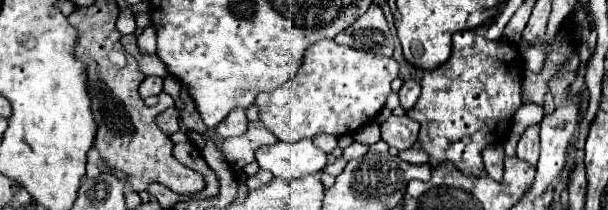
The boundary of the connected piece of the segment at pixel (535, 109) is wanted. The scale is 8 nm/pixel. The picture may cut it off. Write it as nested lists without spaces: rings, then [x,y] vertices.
[[[526,102],[524,106],[520,106],[520,110],[516,112],[514,120],[512,120],[512,126],[508,130],[508,136],[506,136],[506,142],[504,142],[504,154],[506,156],[516,156],[516,144],[520,140],[520,136],[524,134],[524,130],[532,124],[540,124],[544,116],[544,110],[542,106],[534,104],[534,102]]]

